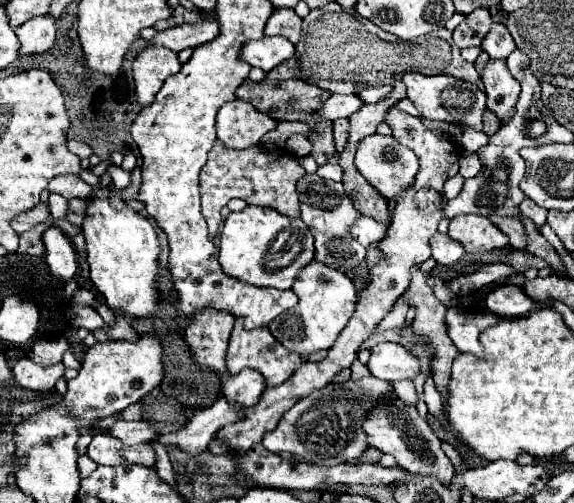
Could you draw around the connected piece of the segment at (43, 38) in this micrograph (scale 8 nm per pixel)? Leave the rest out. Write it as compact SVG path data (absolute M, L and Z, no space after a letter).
M51 16L31 18L23 26L17 28L17 38L21 42L19 56L31 56L31 54L43 54L47 52L55 42L55 20Z

